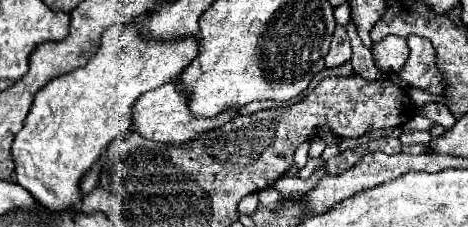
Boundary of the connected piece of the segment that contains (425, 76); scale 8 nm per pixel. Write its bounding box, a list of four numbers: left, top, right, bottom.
[400,36,448,94]

